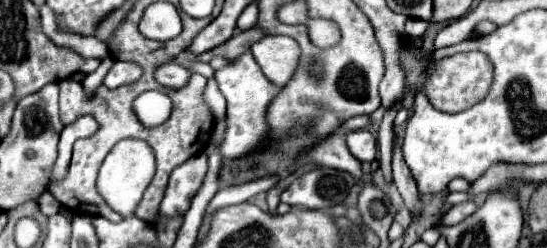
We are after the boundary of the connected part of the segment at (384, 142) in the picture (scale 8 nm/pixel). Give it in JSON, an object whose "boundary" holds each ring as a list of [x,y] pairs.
{"boundary":[[[397,103],[385,110],[383,120],[379,127],[379,165],[383,171],[383,177],[387,183],[391,183],[391,139],[393,139],[393,121],[397,112],[402,107],[402,103]]]}

